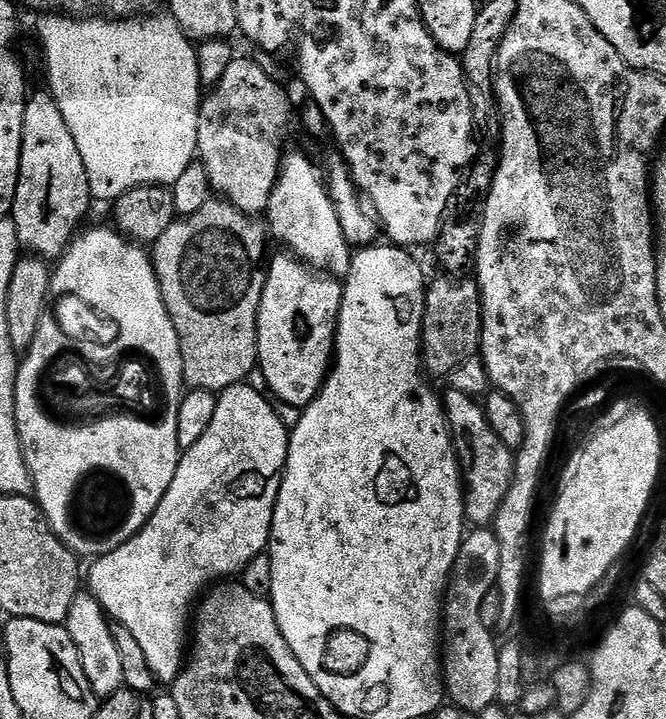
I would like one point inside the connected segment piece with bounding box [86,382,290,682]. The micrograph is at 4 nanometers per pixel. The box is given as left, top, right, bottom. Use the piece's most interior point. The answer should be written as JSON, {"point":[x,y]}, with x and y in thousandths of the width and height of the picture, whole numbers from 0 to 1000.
{"point":[326,718]}

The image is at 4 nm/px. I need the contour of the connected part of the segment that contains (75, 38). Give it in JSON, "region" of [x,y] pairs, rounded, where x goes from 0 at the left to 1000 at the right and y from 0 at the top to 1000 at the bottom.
{"region":[[[66,19],[56,26],[60,29],[54,33],[54,45],[60,49],[62,64],[66,65],[66,89],[72,93],[69,122],[87,142],[87,153],[93,153],[99,175],[105,175],[105,186],[111,186],[117,214],[123,214],[123,225],[129,231],[129,248],[135,248],[135,264],[146,280],[173,281],[198,261],[255,259],[267,253],[269,245],[279,238],[279,231],[285,231],[296,221],[294,199],[303,118],[297,103],[294,67],[290,57],[282,54],[282,49],[270,40],[261,24],[255,19],[234,21],[240,19],[228,19],[221,25],[116,25],[95,19]]]}

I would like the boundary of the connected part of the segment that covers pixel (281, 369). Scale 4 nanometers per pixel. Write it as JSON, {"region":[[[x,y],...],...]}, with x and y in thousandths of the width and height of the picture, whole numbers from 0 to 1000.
{"region":[[[437,353],[401,363],[402,385],[387,431],[384,503],[399,520],[402,545],[416,558],[455,570],[492,526],[505,483],[505,444],[514,426],[515,394]]]}

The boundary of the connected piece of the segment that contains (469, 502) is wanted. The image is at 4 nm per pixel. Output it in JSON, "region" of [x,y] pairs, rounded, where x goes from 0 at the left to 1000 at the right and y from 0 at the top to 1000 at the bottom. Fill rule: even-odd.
{"region":[[[674,538],[664,551],[664,563],[668,583],[673,584],[673,597],[679,599],[679,619],[685,622],[685,631],[691,641],[694,658],[694,677],[697,680],[697,722],[709,732],[733,732],[740,727],[766,682],[769,668],[775,663],[775,636],[770,624],[761,623],[742,604],[736,587],[730,581],[722,558],[706,548],[694,548],[694,542]]]}

